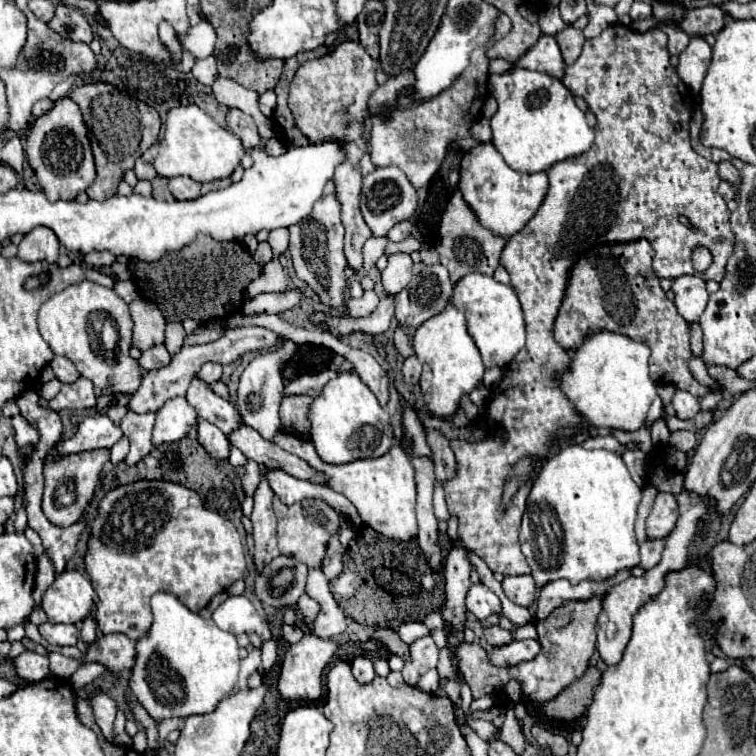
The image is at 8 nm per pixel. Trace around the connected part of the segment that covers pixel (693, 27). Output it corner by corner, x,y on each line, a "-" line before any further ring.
704,6
704,8
696,8
696,10
688,10
686,18
680,20
680,28
684,32
688,32
690,36
700,34
716,34
720,32
720,28
724,28
726,24
726,12
718,6

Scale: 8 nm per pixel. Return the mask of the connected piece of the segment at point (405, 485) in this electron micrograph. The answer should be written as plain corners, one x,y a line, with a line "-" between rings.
276,432
274,442
300,456
302,460
308,462
308,466
320,474
324,474
328,478
328,486
336,492
342,492
346,498
352,500
352,504
358,508
364,524
376,528
376,532
394,538
394,540
410,540
418,534
418,526
416,526
416,484
414,484
414,472
412,472
412,464
408,460
408,454
404,452
402,446
392,446
388,454
380,456
380,458
372,458
372,460
354,460
348,464
328,464
324,460
320,460
320,456
316,454
316,448
312,444
310,438
306,438
304,434
300,436
292,436
292,432

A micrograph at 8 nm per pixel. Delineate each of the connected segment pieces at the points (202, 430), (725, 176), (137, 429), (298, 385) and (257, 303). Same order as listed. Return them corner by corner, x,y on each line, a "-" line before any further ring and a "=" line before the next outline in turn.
198,420
198,442
204,446
204,450
216,458
216,460
226,460
230,456
230,440
220,428
206,420
=
720,162
718,164
718,172
720,172
720,178
722,180
726,180
726,182
730,182
730,184
740,184
740,174
738,174
738,170
732,166
732,162
=
128,412
122,418
122,432
130,440
130,452
126,456
126,464
134,466
140,462
154,446
152,446
152,428
154,428
156,412
146,412
146,414
136,414
=
322,370
320,374
306,374
306,376
300,376
296,380
292,380
290,384
286,384
284,388
284,394
308,394
308,396
318,396
324,388
324,384
328,384
328,380
336,378
338,372
336,370
=
292,288
284,294
258,294
254,296
252,300
246,300
244,306
242,306
242,312
246,316
250,314
280,314
280,312
286,312
290,308
294,308
296,304
300,304
300,300
304,298
302,290
298,288

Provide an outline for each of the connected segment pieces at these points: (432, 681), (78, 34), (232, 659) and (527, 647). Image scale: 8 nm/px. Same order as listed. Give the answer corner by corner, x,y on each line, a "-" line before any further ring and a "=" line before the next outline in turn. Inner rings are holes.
435,668
423,674
417,684
417,688
426,693
435,693
439,687
439,675
=
66,4
56,6
54,18
48,22
48,28
74,42
84,42
84,44
92,42
92,30
84,14
78,8
70,8
=
158,592
152,596
152,612
154,612
154,624
148,632
148,636
144,636
142,640
136,642
136,650
138,650
138,658
136,664
132,668
132,676
130,676
130,686
134,696
138,698
138,702
146,708
146,712
156,720
162,722
164,718
172,718
172,716
190,716
190,714
208,714
214,712
216,706
232,692
234,684
238,682
238,666
240,666
240,656
238,656
238,642
236,636
232,632
224,632
220,630
214,620
204,620
202,616
190,612
184,604
180,604
176,600
174,594
166,594
166,592
-
152,658
162,658
168,668
172,672
176,672
178,676
174,676
172,686
164,686
164,688
152,688
150,680
148,680
148,666
=
514,640
506,646
492,648
490,660
496,666
516,666
520,662
534,660
540,654
542,646
538,640

